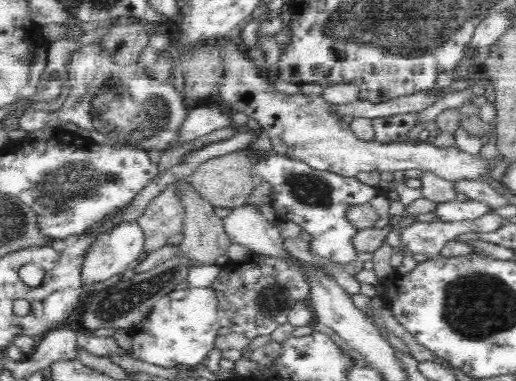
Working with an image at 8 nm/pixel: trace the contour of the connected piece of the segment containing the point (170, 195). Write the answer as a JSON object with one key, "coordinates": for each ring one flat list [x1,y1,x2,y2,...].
{"coordinates":[[176,184,155,198,146,214,137,222,145,238,147,253,165,247,170,237,182,233,185,211,176,197]]}

